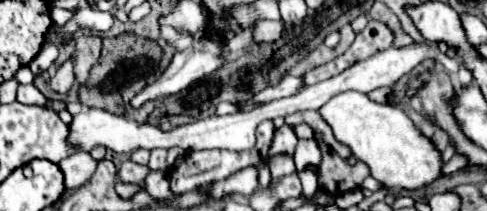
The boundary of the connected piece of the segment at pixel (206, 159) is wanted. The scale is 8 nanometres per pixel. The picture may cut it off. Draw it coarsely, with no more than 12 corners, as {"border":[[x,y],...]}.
{"border":[[260,122],[250,152],[188,152],[166,170],[176,194],[226,180],[266,160],[274,124]]}

